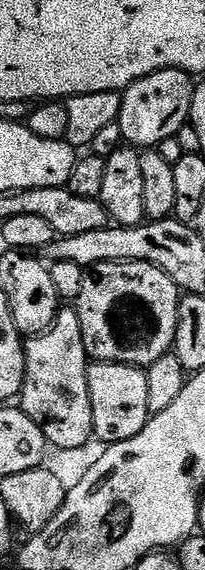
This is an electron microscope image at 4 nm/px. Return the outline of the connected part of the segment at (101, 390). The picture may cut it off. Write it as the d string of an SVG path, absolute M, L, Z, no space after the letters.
M101 360L89 363L88 389L92 411L92 434L95 439L107 446L126 442L126 438L134 438L134 434L142 434L150 419L145 369Z

